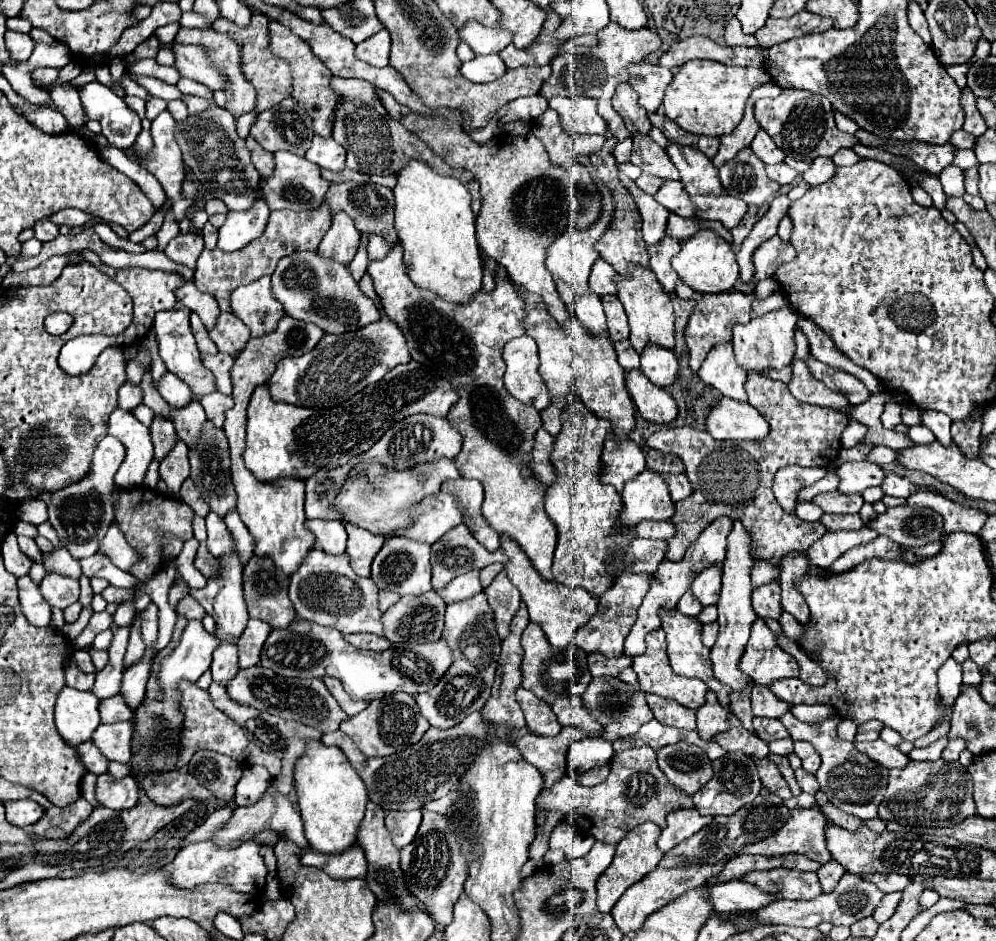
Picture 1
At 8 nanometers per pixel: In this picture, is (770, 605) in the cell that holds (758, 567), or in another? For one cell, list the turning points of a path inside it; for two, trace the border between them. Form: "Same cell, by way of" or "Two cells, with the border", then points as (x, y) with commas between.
Two cells, with the border (752, 590), (756, 590), (758, 587), (764, 585), (769, 585), (771, 582), (778, 581)

